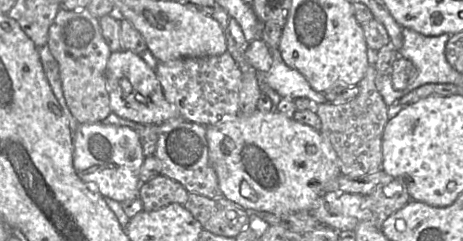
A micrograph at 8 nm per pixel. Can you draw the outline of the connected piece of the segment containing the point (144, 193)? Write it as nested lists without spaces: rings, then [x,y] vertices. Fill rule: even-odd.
[[[164,175],[141,183],[138,191],[143,211],[155,211],[171,203],[184,205],[188,195],[183,185]]]

